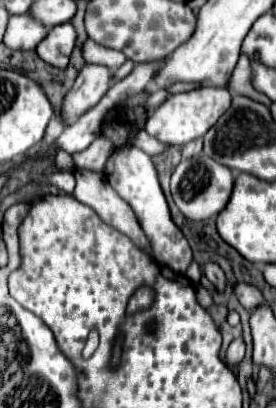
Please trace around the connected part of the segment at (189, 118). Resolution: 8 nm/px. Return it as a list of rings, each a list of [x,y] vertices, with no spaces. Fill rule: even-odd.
[[[200,86],[190,92],[172,94],[158,106],[158,110],[154,110],[148,116],[146,132],[164,144],[184,146],[190,140],[202,138],[210,130],[210,126],[214,126],[216,120],[230,108],[230,100],[232,96],[228,88],[214,88],[214,86]]]

